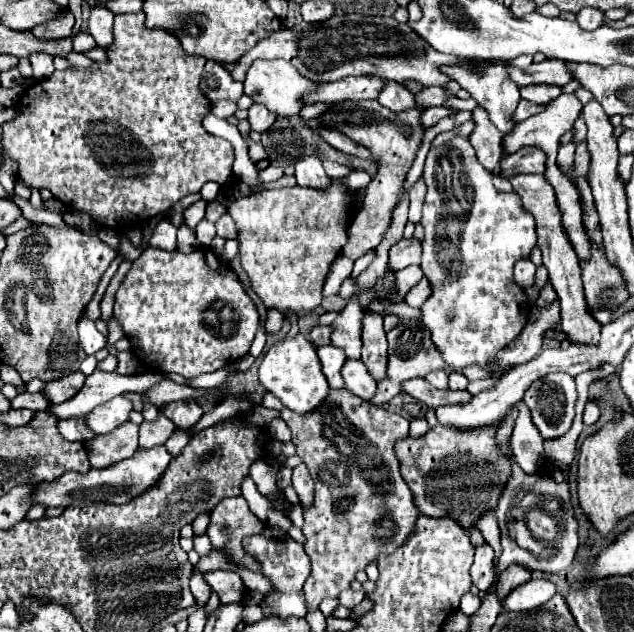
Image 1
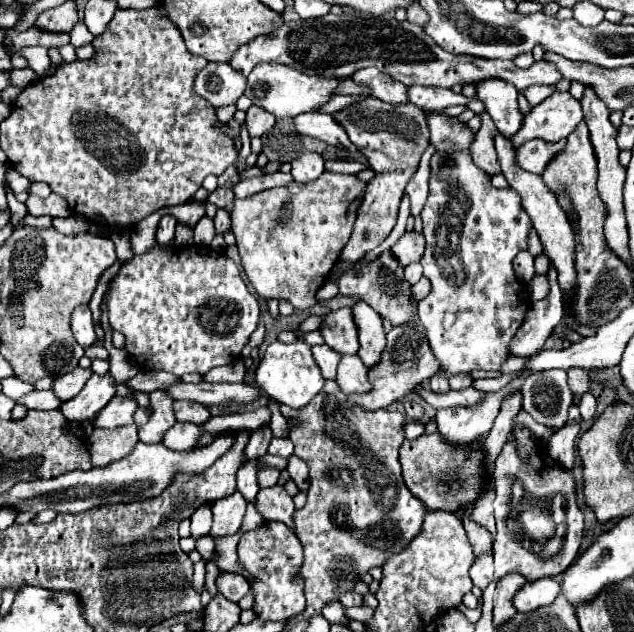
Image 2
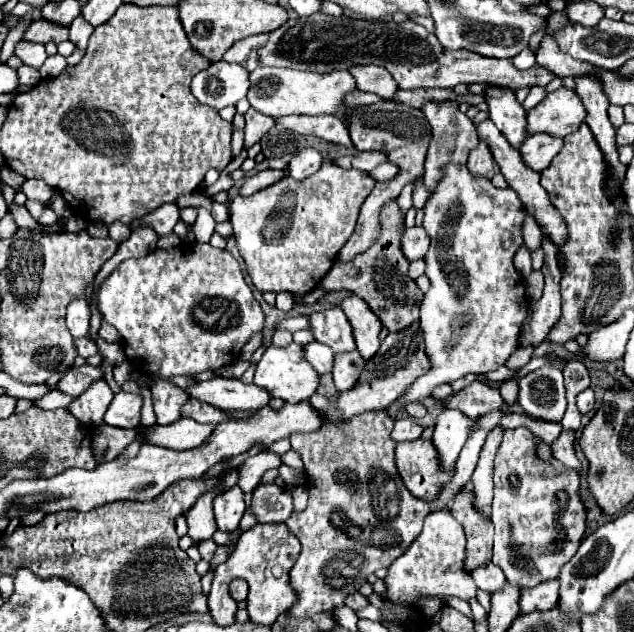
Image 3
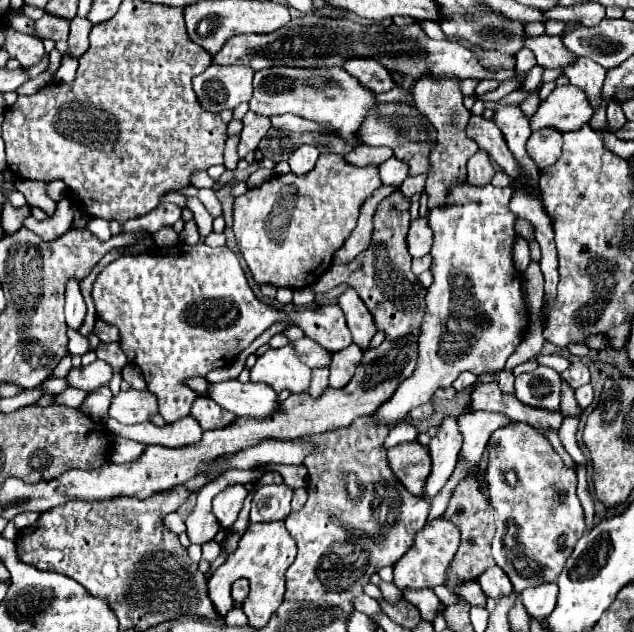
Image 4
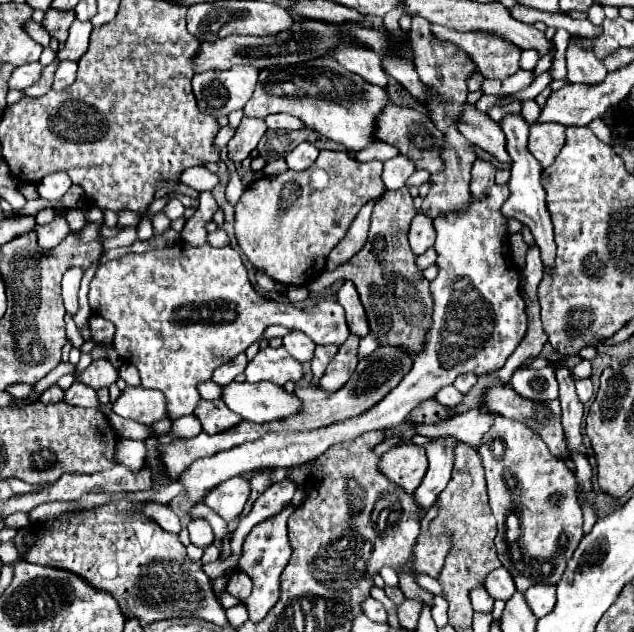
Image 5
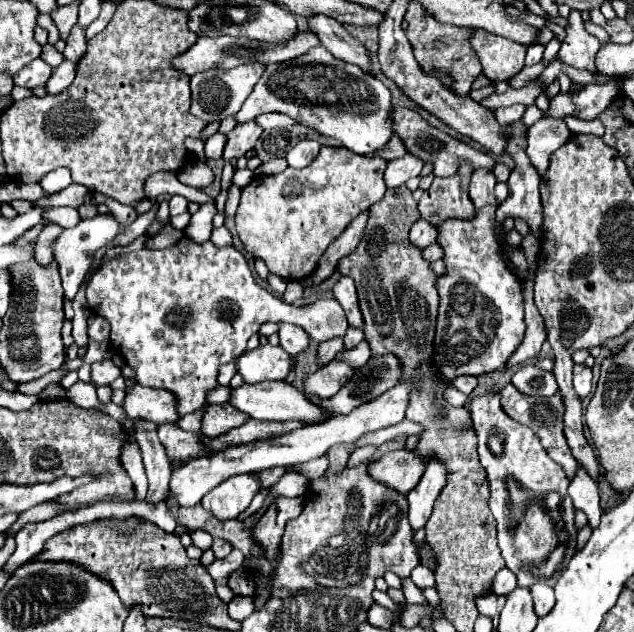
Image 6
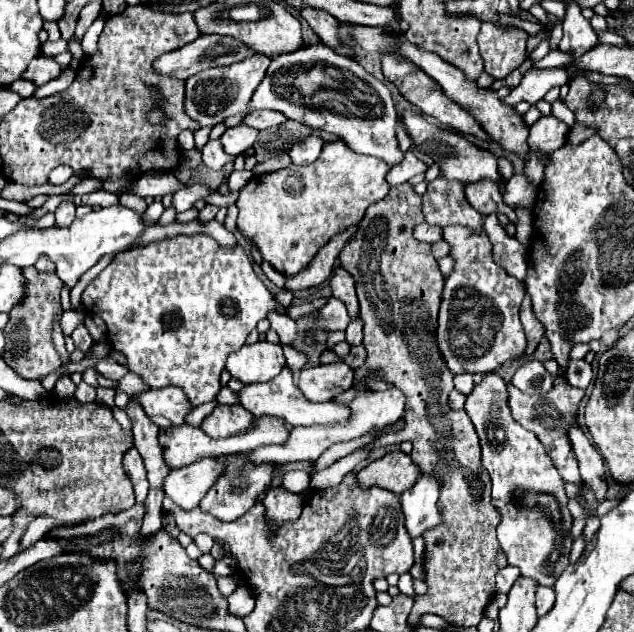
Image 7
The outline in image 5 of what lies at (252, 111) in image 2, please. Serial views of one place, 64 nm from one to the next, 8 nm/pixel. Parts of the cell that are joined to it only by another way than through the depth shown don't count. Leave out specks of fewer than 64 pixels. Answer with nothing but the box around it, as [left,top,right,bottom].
[228,116,266,162]

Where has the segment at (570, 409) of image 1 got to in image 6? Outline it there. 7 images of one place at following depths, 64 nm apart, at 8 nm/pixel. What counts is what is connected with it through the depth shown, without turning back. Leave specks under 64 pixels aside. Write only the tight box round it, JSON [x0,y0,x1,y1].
[512,366,558,396]

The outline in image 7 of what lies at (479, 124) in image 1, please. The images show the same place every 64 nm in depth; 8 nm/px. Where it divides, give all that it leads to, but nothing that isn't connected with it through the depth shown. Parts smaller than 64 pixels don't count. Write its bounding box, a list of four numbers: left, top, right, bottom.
[466,178,516,220]

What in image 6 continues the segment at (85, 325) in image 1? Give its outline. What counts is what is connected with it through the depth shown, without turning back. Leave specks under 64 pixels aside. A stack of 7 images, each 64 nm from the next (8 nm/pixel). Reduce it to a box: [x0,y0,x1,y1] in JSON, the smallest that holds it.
[54,214,118,300]

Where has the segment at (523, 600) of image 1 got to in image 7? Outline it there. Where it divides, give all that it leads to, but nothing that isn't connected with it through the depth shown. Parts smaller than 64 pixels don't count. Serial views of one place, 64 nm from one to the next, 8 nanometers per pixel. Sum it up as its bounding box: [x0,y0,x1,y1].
[536,586,554,616]

